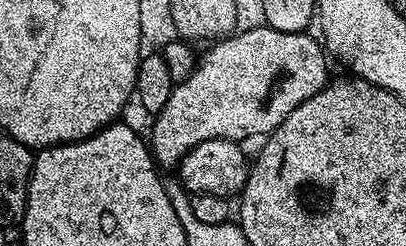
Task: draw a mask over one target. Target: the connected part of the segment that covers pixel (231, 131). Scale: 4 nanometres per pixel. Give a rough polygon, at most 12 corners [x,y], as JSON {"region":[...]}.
{"region":[[310,32],[219,39],[154,114],[151,156],[262,138],[327,86]]}

